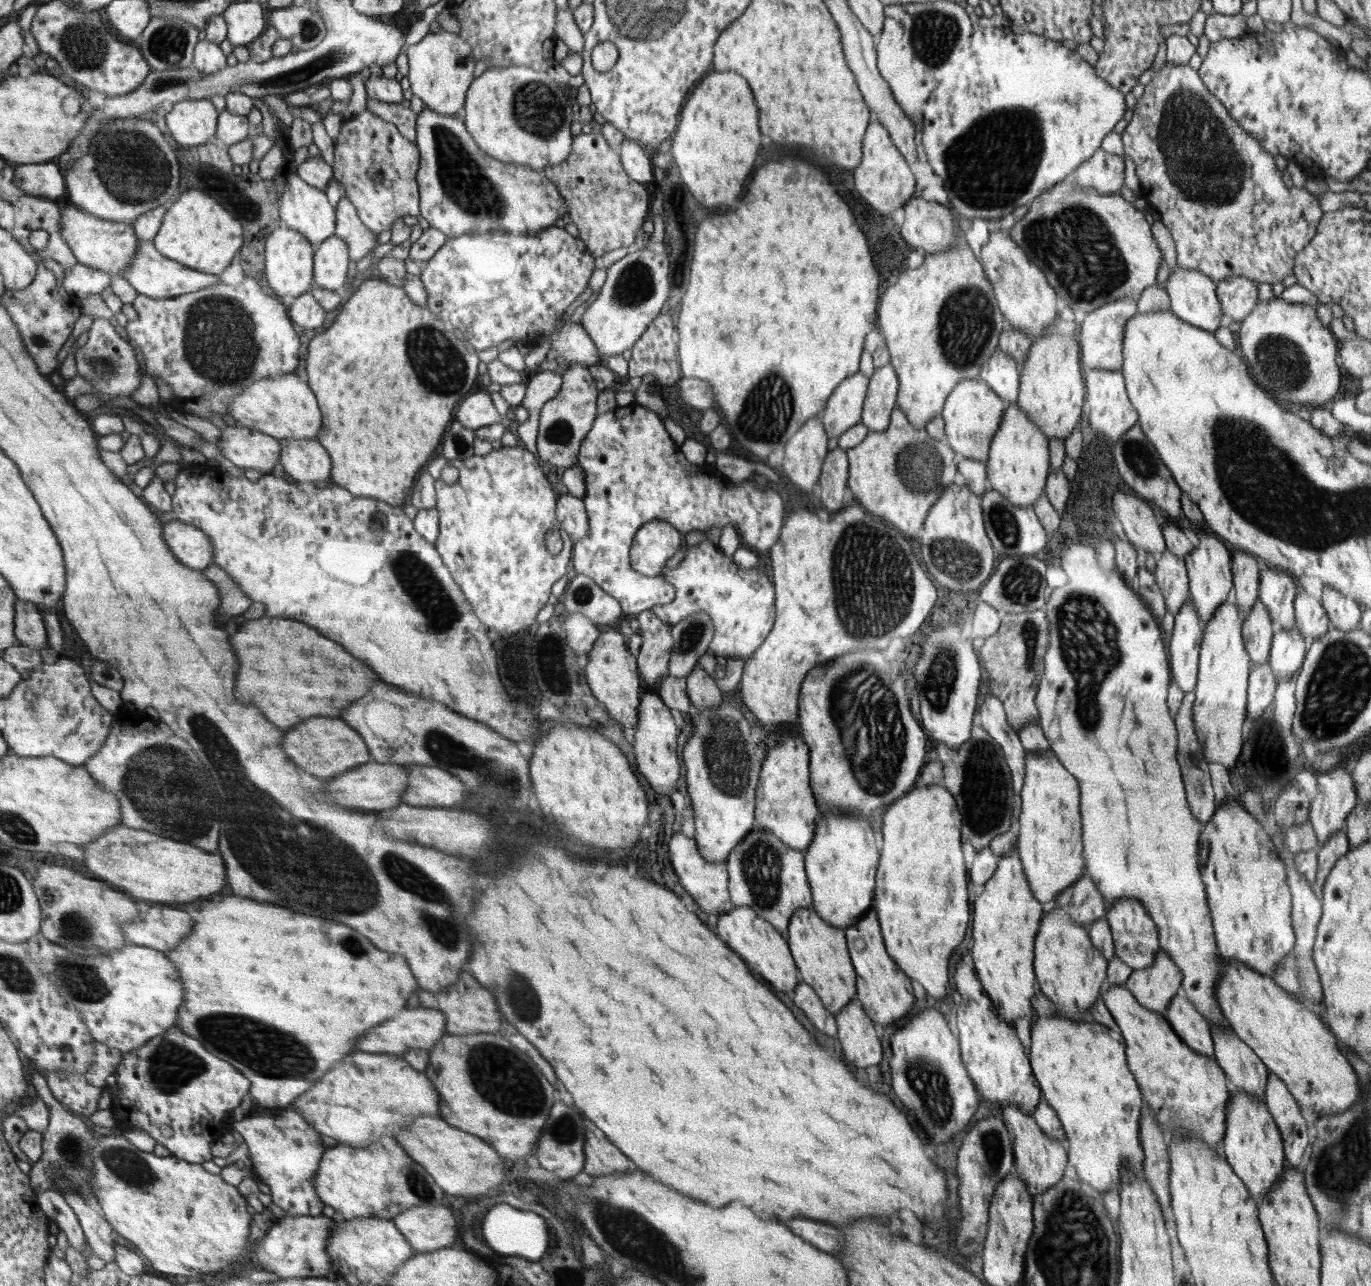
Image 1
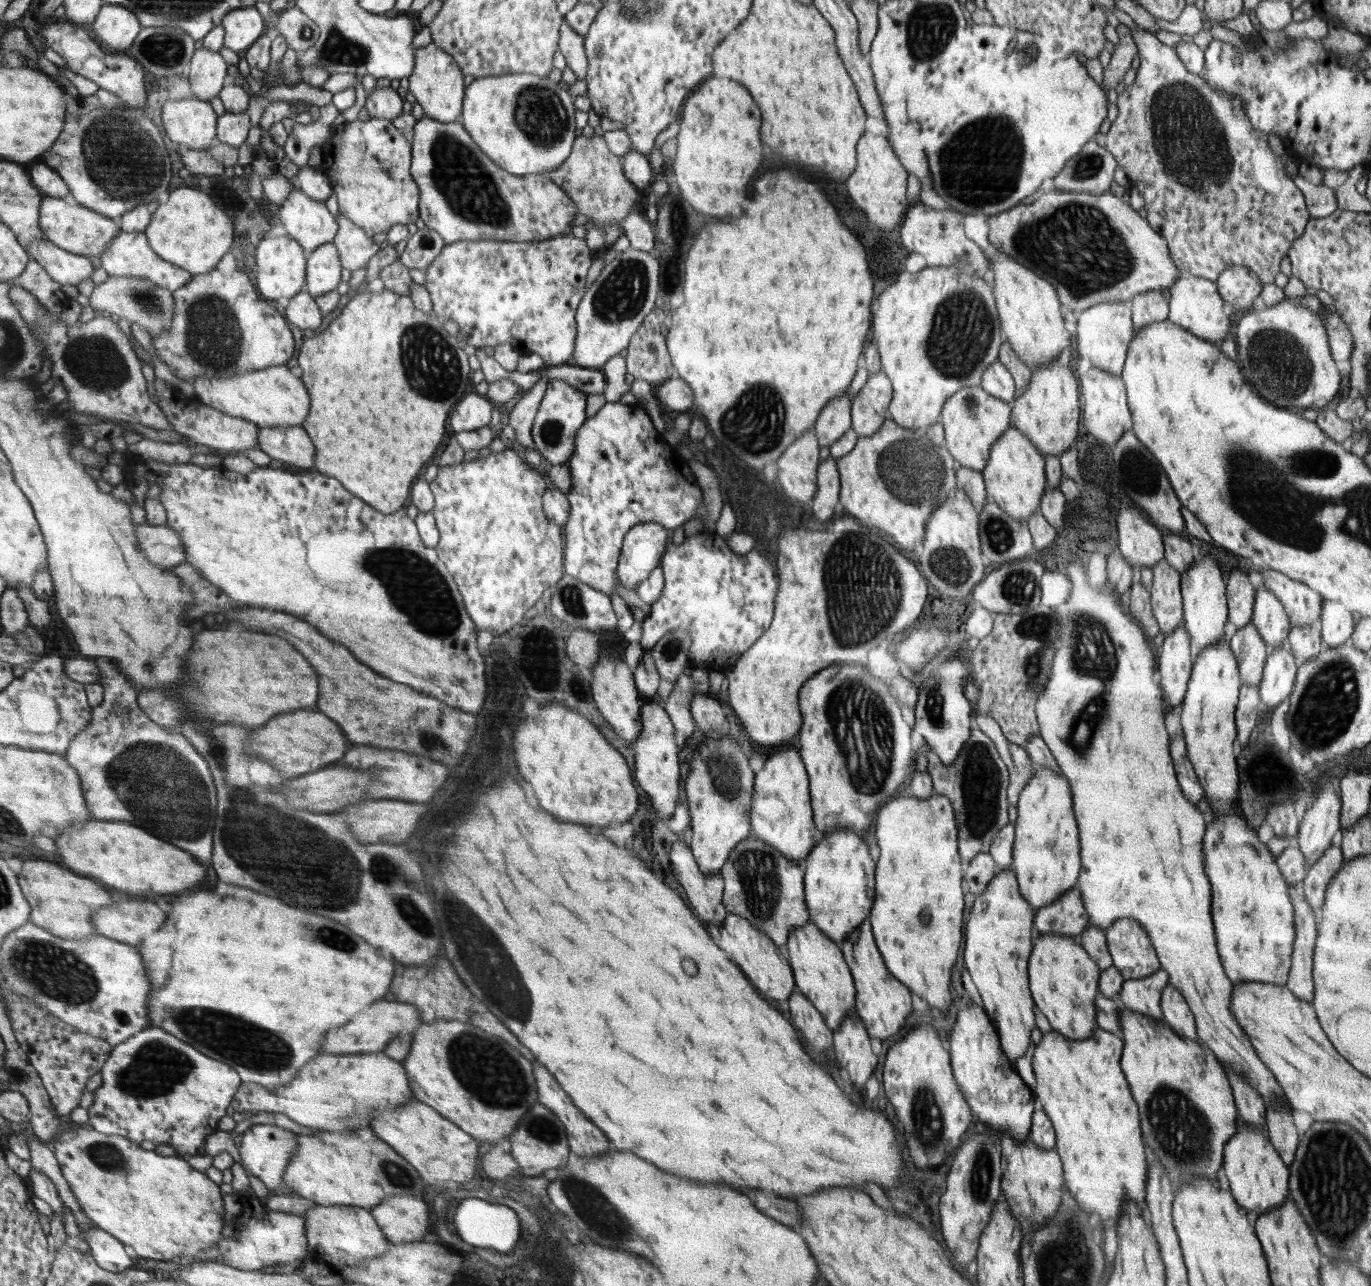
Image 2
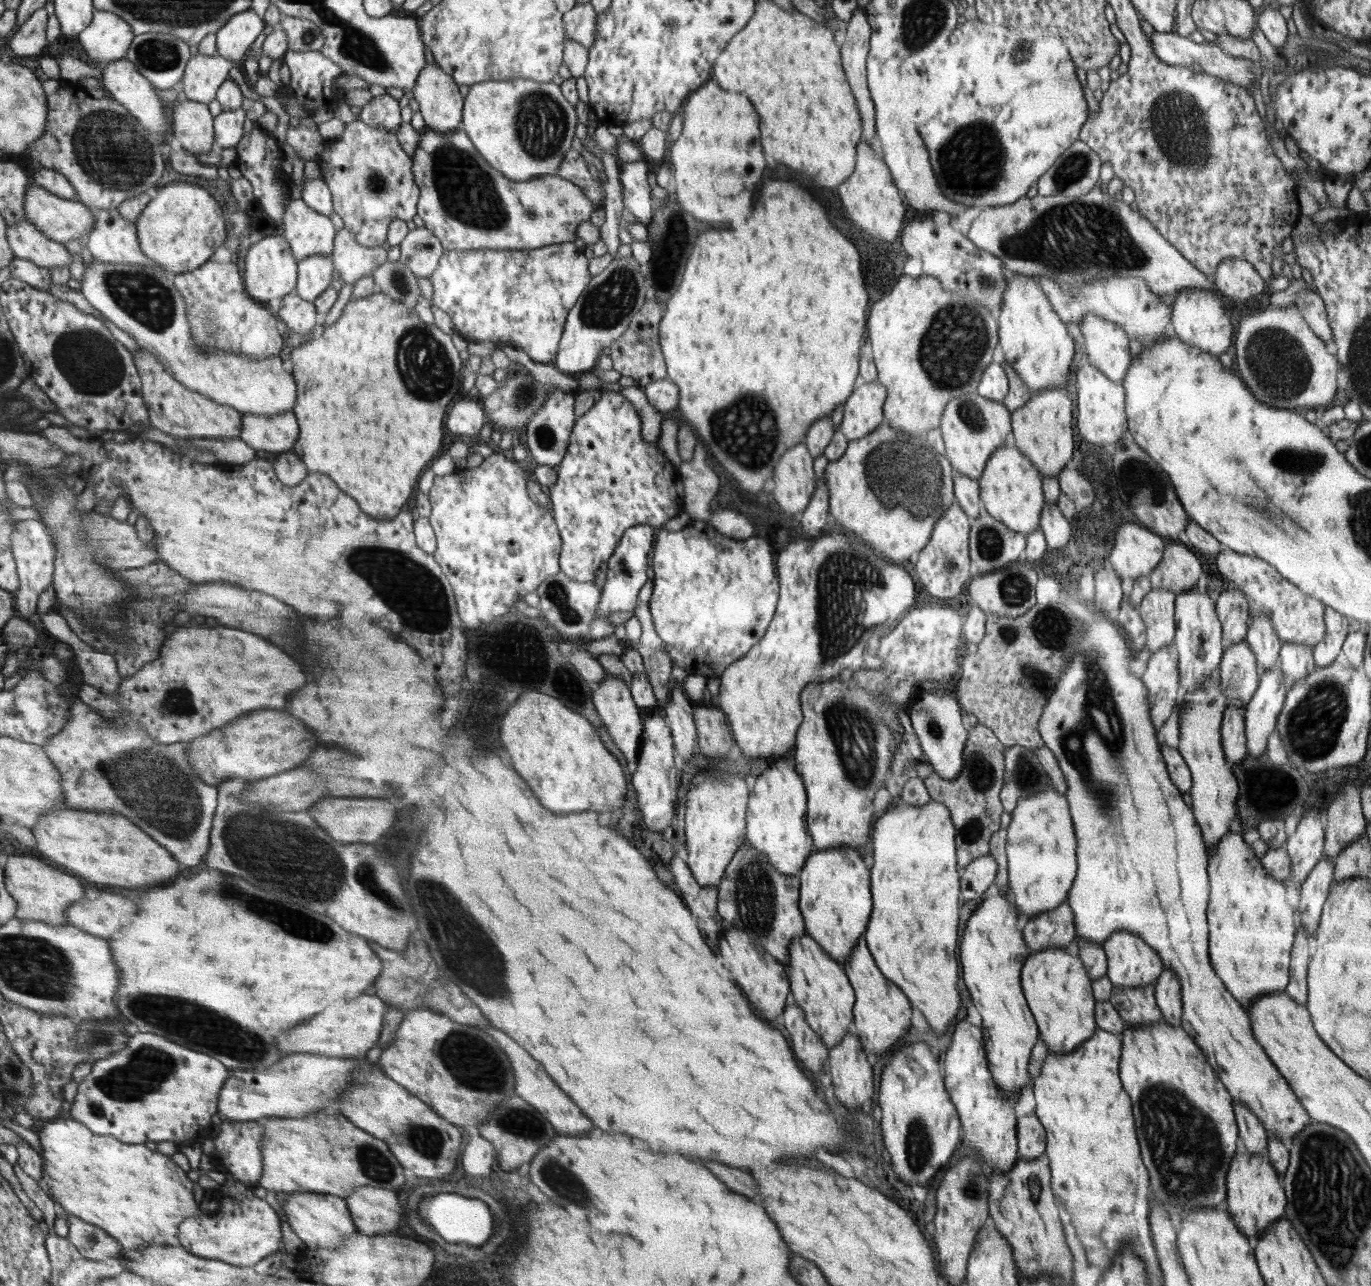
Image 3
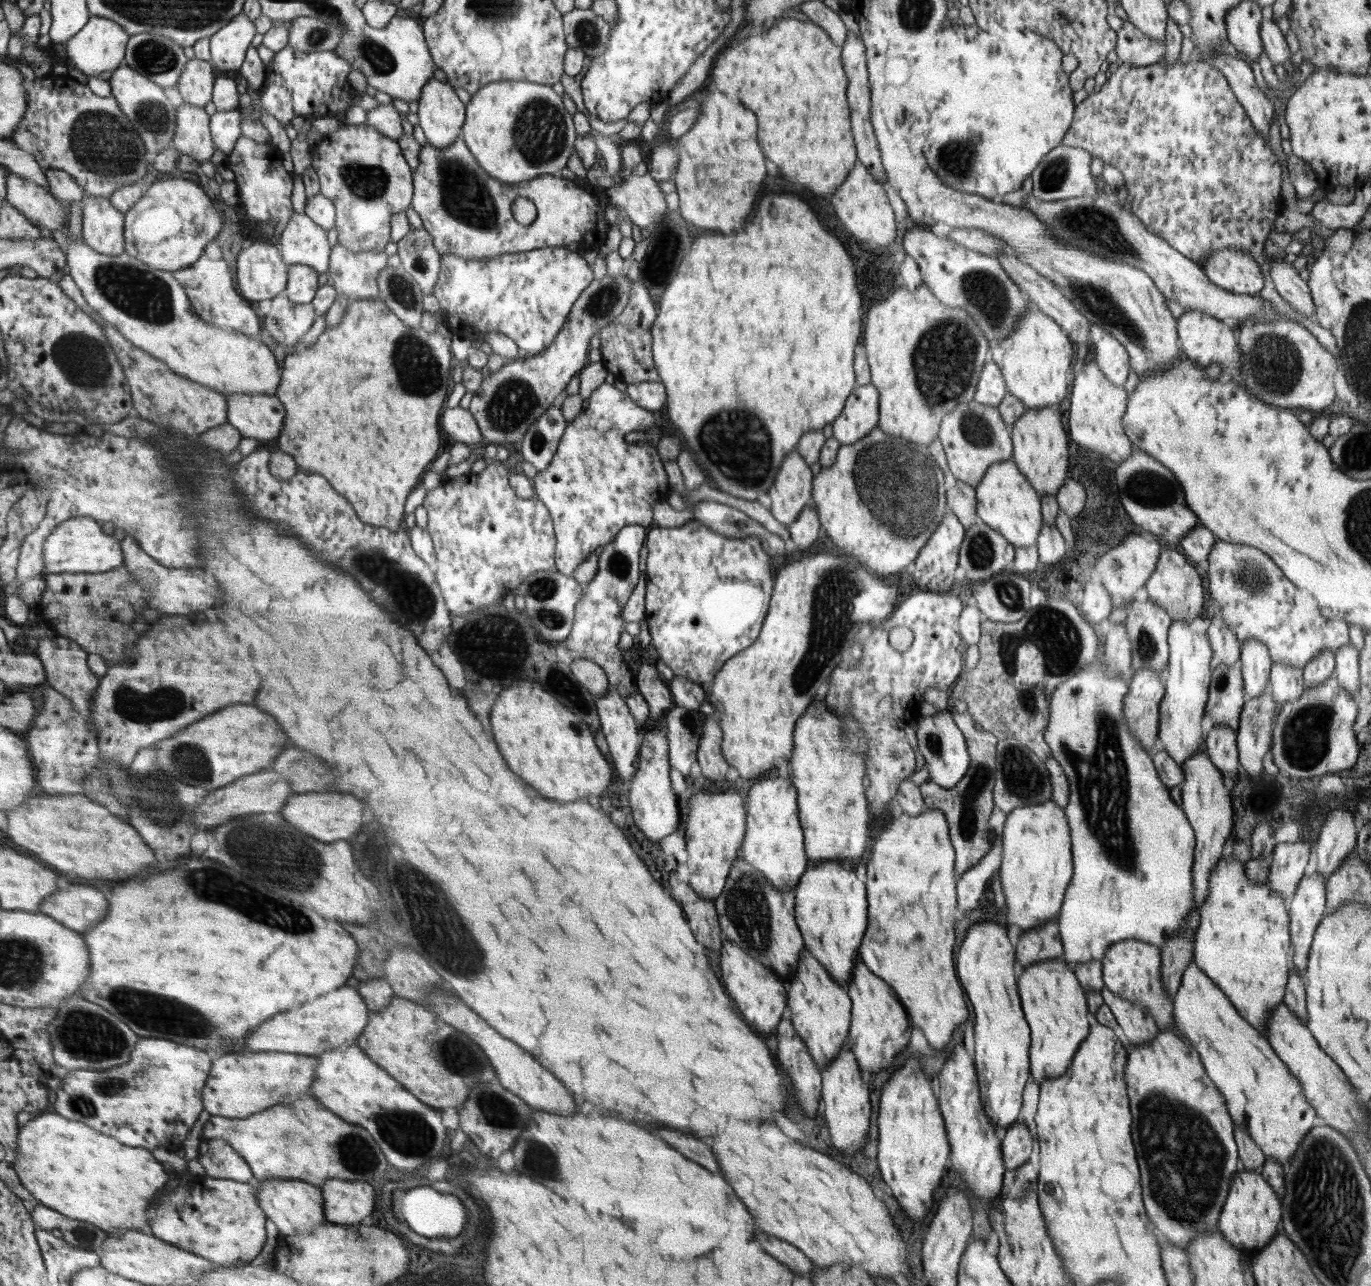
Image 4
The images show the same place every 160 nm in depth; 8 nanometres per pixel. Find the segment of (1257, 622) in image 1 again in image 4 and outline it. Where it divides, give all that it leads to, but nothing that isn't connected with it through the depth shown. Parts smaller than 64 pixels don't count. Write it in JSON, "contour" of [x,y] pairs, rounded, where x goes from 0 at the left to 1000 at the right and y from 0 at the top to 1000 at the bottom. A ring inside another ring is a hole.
{"contour":[[[902,514],[899,518],[886,518],[883,526],[882,542],[879,550],[880,557],[882,557],[887,565],[897,565],[899,568],[902,569],[908,544],[906,516]]]}

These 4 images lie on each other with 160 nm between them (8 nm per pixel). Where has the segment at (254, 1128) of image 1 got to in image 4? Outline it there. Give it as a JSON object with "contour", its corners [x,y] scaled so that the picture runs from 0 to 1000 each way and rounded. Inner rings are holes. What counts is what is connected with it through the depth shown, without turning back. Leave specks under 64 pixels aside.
{"contour":[[[147,886],[144,901],[150,908],[150,914],[177,920],[186,918],[182,906],[165,887]]]}

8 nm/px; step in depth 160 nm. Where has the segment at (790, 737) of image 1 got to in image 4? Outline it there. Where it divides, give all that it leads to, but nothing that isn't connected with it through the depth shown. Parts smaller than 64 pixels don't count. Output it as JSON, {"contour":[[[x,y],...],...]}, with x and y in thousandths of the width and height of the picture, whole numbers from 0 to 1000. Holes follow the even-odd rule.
{"contour":[[[569,604],[553,607],[546,616],[545,640],[540,666],[551,674],[565,691],[572,694],[580,691],[591,671],[586,660],[581,622],[578,608]]]}

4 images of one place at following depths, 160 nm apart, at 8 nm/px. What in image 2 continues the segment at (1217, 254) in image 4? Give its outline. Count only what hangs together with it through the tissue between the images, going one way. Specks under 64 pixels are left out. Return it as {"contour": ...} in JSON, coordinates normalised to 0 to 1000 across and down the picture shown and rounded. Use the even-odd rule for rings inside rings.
{"contour":[[[899,207],[890,212],[888,228],[897,242],[915,239],[919,235],[921,219],[907,207]]]}

